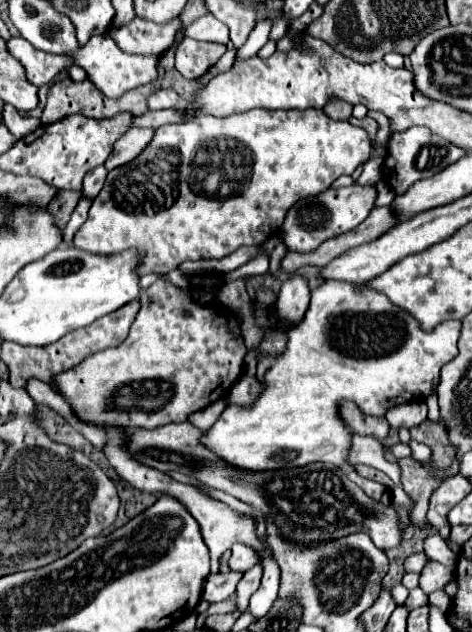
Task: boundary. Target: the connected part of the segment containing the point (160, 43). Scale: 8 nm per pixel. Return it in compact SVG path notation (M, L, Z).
M135 17L131 23L111 31L111 37L121 49L125 49L125 53L151 55L153 51L163 51L165 47L171 47L171 43L175 41L175 33L181 29L183 23L179 17L167 23L153 23L149 19Z

